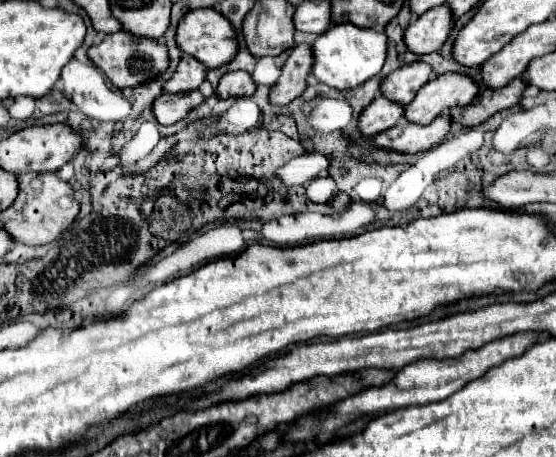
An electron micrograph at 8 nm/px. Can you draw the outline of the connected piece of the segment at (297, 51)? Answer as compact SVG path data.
M298 44L284 62L282 76L270 90L270 102L284 106L298 98L308 86L306 78L310 74L310 66L314 66L314 54L310 54L310 44Z

